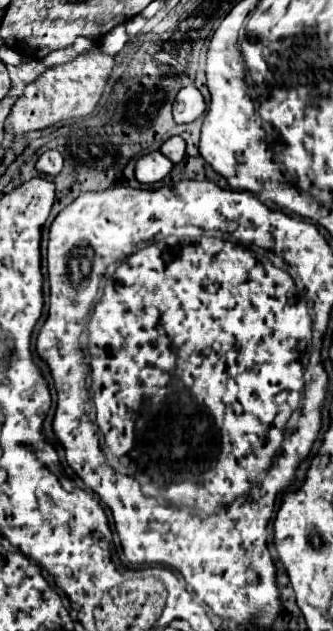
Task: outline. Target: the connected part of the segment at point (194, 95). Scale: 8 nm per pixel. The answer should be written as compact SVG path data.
M190 84L178 92L178 100L174 104L174 120L178 124L194 122L198 116L204 114L204 110L206 110L204 96L200 94L200 90L194 84Z

